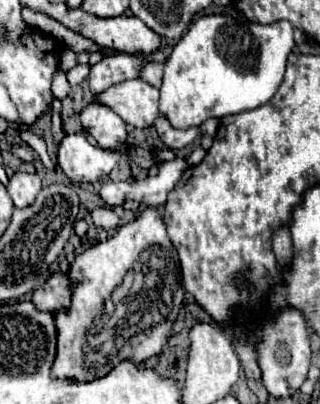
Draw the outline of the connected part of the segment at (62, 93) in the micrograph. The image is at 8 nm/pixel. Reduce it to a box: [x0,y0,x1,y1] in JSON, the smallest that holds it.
[51,69,69,99]

